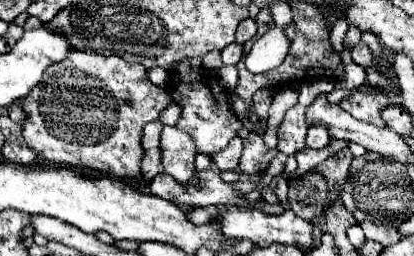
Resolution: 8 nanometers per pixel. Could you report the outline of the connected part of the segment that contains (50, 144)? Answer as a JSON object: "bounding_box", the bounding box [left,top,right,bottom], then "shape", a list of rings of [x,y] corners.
{"bounding_box":[22,50,170,180],"shape":[[[72,50],[64,62],[50,66],[42,76],[42,82],[36,84],[34,90],[30,90],[30,94],[24,98],[22,110],[28,114],[28,122],[24,124],[24,140],[36,150],[38,156],[52,164],[98,170],[104,176],[122,180],[140,180],[140,162],[144,158],[140,144],[142,128],[156,120],[158,112],[170,104],[170,94],[150,82],[144,66],[130,64],[118,56]]]}

